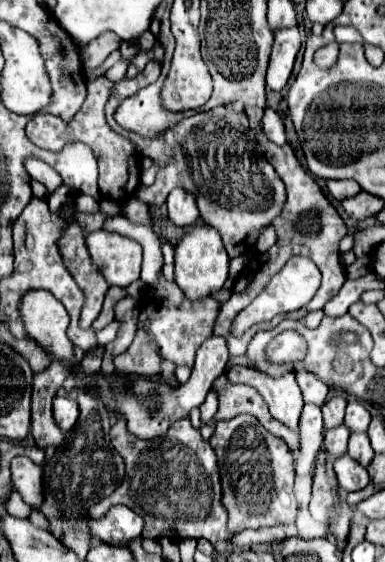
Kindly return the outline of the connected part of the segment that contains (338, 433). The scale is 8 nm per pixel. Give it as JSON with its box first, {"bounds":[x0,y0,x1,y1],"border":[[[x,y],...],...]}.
{"bounds":[324,426,350,458],"border":[[[338,426],[334,430],[328,430],[326,438],[324,438],[324,448],[328,450],[328,454],[332,454],[334,458],[340,458],[340,454],[346,454],[348,436],[350,436],[350,432],[346,430],[346,426]]]}

